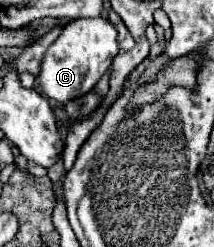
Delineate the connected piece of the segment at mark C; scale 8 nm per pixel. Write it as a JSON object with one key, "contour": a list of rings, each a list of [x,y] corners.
{"contour":[[[92,17],[92,19],[74,19],[70,21],[60,37],[48,47],[42,69],[38,75],[38,85],[46,97],[52,97],[60,103],[66,103],[70,99],[76,99],[84,93],[88,93],[100,77],[108,71],[112,59],[118,55],[118,41],[116,41],[116,29],[110,25],[104,17]]]}

